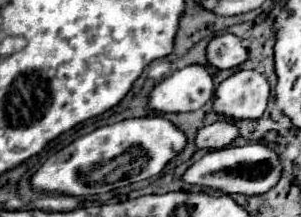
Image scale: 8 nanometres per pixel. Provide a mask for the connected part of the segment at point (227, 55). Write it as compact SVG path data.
M226 34L216 36L208 44L208 64L220 70L236 68L248 60L248 46L242 38Z

